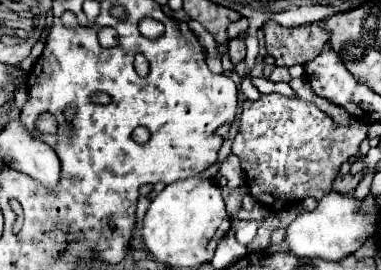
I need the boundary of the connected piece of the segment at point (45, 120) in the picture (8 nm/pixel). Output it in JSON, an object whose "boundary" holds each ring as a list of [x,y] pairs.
{"boundary":[[[50,113],[40,115],[40,127],[36,127],[41,134],[55,134],[58,129],[58,123]]]}

